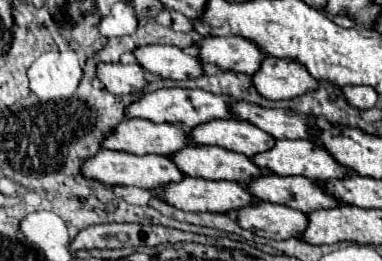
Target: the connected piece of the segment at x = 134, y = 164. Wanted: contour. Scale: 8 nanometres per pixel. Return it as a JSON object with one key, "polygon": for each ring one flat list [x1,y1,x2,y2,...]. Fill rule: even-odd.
{"polygon":[[101,150,95,158,87,160,83,166,83,174,87,178,95,178,103,182,105,186,139,186,145,190,157,190,167,184,181,182,185,174,177,168,177,164,169,156,155,156,155,154,129,154,129,152,113,152,113,150]]}

